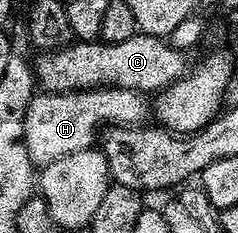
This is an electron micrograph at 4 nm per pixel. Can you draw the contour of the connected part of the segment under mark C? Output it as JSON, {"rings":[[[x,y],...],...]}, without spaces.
{"rings":[[[136,32],[129,36],[129,40],[120,42],[75,40],[69,46],[40,53],[38,57],[33,62],[35,80],[48,94],[67,94],[70,90],[98,90],[108,86],[140,92],[158,92],[184,78],[189,69],[188,51],[171,47],[158,34],[142,32]]]}

